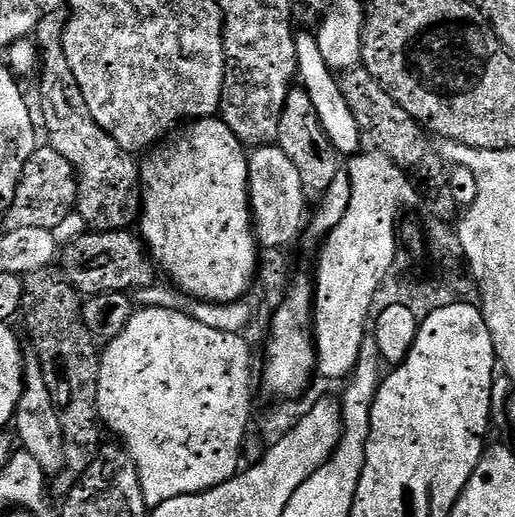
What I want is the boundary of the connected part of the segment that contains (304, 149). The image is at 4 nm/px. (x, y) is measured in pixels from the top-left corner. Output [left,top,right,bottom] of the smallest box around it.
[276,87,340,202]

